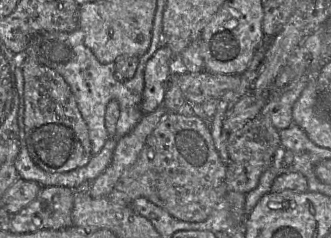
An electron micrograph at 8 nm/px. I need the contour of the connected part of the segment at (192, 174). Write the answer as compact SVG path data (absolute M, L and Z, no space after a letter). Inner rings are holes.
M167 113L147 137L136 161L122 173L113 190L124 193L129 201L144 197L178 220L201 222L218 202L226 198L226 172L227 165L214 146L209 124L196 115Z

